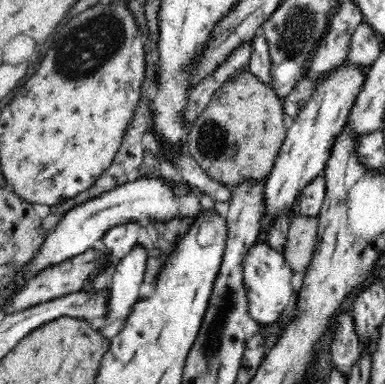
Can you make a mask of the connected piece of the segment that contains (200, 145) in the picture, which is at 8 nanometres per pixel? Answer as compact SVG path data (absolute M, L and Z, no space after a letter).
M246 69L233 76L212 94L203 114L191 124L185 152L218 183L231 187L247 181L259 182L265 180L273 170L287 132L284 119L283 100L280 95L272 86L262 83Z

